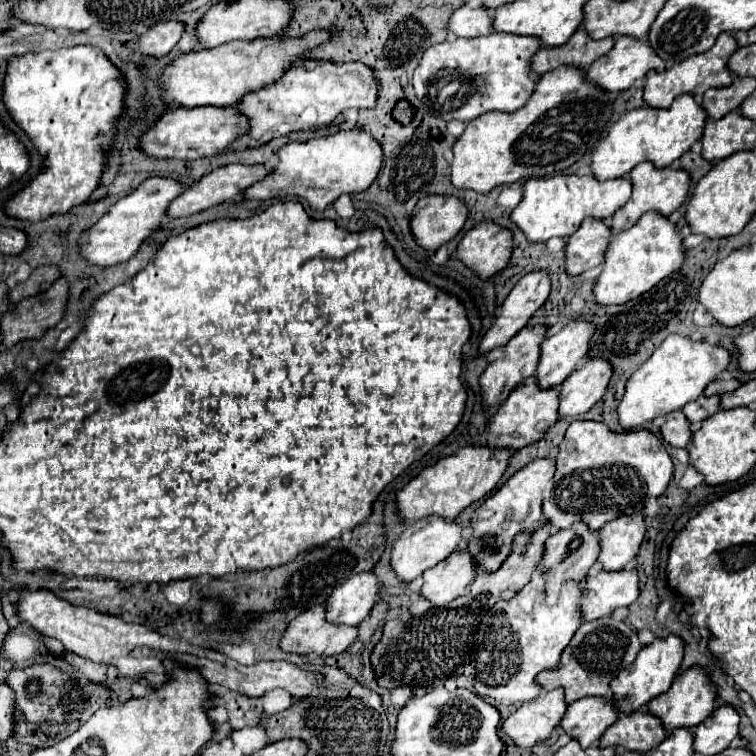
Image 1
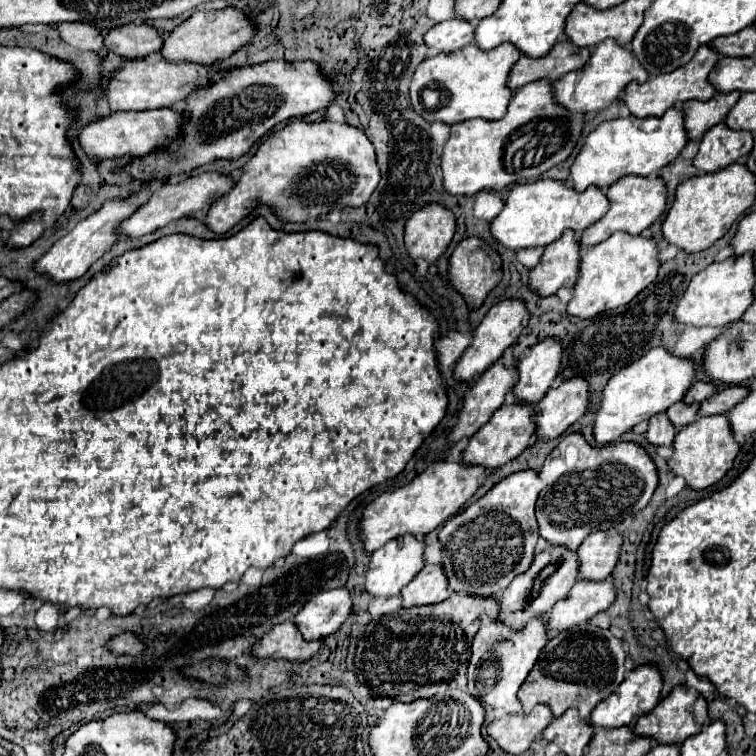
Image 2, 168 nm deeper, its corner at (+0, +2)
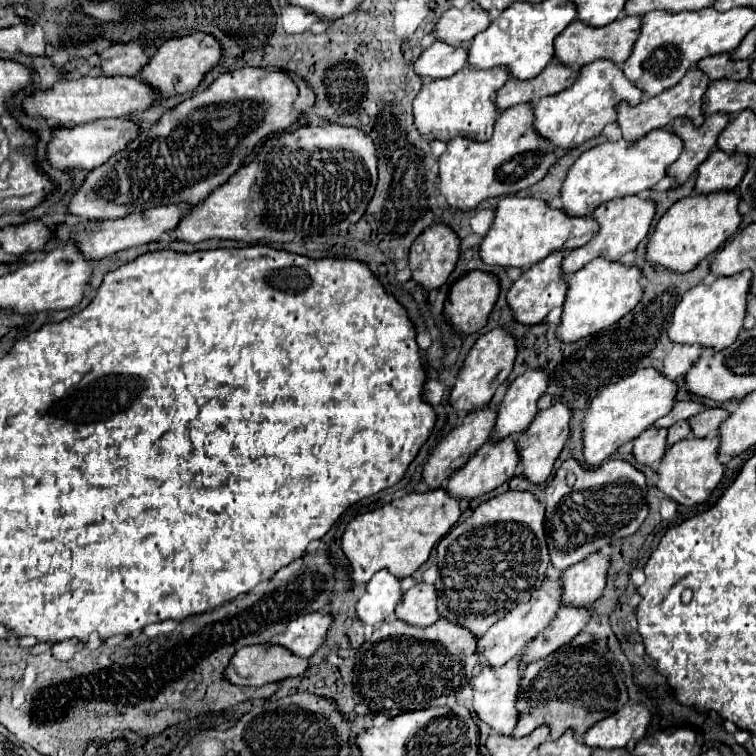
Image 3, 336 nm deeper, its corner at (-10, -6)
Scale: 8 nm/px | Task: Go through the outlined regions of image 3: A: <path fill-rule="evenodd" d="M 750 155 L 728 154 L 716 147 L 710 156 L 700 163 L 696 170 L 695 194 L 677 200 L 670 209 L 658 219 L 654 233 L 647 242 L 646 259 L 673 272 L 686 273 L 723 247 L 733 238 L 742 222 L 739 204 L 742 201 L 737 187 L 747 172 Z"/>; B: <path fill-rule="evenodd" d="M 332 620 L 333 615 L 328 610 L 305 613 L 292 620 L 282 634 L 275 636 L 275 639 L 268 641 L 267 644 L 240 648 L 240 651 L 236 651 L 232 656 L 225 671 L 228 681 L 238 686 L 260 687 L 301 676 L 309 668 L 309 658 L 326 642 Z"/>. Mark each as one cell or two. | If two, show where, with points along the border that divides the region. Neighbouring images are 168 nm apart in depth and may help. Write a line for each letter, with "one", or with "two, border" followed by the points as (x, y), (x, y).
A: two, border (736, 189), (715, 191), (695, 193)
B: two, border (266, 644), (283, 645), (301, 657), (308, 659)

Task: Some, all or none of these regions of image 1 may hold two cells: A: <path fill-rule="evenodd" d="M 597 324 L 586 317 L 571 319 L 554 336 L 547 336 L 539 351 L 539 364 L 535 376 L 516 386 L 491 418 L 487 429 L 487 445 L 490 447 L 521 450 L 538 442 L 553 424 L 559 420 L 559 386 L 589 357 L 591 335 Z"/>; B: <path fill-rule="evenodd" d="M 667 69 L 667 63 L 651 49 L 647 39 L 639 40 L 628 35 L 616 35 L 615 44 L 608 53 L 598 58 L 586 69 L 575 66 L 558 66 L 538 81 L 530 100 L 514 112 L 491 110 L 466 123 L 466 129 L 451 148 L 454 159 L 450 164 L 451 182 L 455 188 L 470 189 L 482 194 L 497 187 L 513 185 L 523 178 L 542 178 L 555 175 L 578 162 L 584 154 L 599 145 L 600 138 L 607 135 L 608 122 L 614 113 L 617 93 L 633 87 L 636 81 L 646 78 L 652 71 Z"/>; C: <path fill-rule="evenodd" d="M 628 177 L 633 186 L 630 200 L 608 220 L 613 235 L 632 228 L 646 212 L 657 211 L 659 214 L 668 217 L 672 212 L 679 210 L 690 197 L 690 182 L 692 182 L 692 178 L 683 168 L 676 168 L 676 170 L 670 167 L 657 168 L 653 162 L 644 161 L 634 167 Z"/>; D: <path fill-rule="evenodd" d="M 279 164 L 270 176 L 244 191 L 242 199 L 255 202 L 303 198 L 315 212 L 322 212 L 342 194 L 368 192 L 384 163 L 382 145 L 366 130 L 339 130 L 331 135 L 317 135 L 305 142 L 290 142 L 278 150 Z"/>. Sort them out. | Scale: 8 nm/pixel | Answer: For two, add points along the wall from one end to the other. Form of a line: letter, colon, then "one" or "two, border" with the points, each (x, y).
A: two, border (535, 376), (534, 378), (541, 388), (548, 388), (550, 386), (557, 388)
B: two, border (585, 69), (583, 75), (593, 84), (616, 93)
C: one
D: one

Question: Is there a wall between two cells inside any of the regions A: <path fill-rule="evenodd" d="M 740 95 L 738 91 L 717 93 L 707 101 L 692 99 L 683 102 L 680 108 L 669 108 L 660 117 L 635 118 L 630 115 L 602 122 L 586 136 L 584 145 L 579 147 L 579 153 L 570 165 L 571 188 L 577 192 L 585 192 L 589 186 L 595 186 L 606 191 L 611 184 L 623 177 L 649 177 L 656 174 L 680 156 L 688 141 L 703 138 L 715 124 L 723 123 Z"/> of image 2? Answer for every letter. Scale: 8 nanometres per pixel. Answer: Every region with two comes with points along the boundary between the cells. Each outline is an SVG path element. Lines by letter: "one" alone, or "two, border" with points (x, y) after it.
A: two, border (680, 108), (683, 128), (688, 140)

